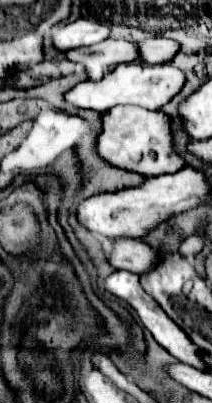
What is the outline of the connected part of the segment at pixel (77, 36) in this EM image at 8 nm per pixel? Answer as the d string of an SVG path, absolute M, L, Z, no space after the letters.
M77 19L73 23L63 25L59 31L55 31L53 47L57 51L67 51L67 49L99 43L107 37L109 37L109 29L105 25L87 19Z

